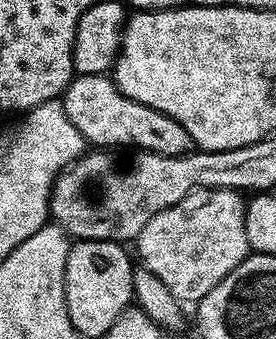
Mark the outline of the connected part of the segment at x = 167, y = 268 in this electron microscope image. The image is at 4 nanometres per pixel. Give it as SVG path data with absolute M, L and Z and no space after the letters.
M199 188L186 194L182 202L174 202L174 206L154 214L148 219L146 226L142 226L140 235L134 241L134 247L140 251L139 263L154 274L158 282L162 282L179 302L199 302L203 296L210 294L210 290L214 290L218 282L222 282L222 278L226 278L226 274L230 274L230 270L234 270L234 266L238 266L250 254L246 238L246 200L240 196L243 195L235 188Z

